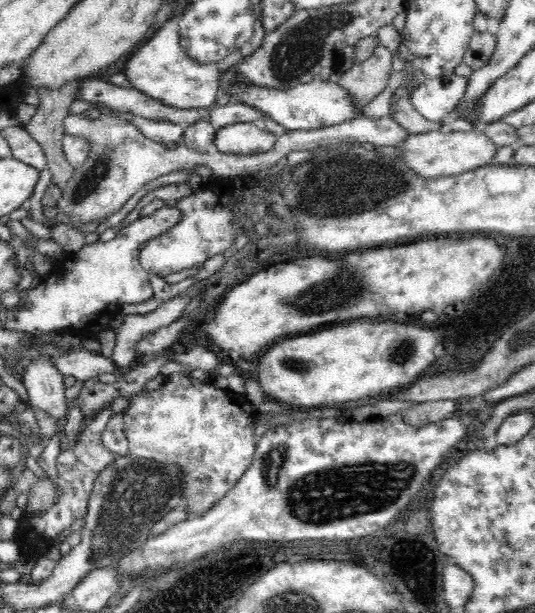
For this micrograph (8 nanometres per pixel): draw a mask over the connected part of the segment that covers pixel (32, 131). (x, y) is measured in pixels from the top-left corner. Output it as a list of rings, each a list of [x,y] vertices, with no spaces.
[[[75,78],[75,80],[67,82],[67,84],[63,84],[61,88],[37,88],[40,98],[37,112],[35,112],[35,116],[25,125],[28,133],[41,145],[41,148],[43,148],[47,167],[52,174],[51,182],[55,183],[61,189],[67,186],[74,172],[73,166],[71,166],[65,158],[62,149],[62,138],[65,134],[64,119],[70,114],[69,106],[71,106],[71,103],[75,100],[73,94],[75,94],[79,82],[81,82],[81,79]]]

